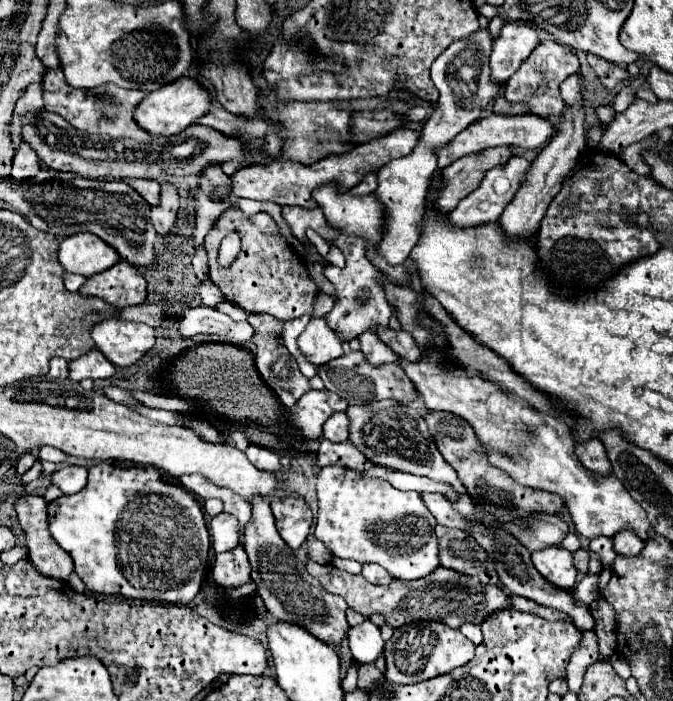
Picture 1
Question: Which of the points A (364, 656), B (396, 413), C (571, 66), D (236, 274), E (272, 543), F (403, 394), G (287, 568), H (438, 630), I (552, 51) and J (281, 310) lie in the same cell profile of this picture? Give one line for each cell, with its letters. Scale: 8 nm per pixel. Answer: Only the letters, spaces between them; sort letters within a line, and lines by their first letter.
A
B
C I
D J
E G
F
H

